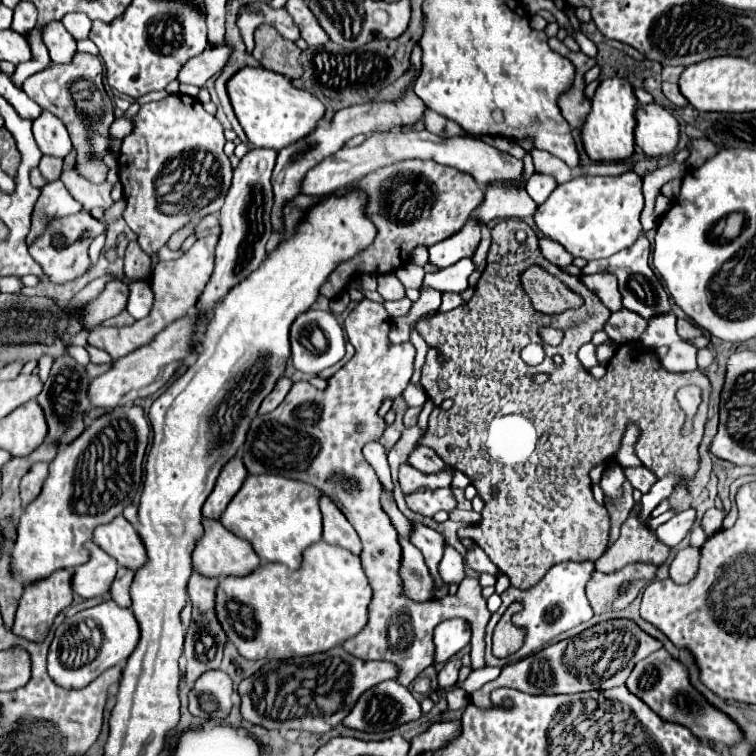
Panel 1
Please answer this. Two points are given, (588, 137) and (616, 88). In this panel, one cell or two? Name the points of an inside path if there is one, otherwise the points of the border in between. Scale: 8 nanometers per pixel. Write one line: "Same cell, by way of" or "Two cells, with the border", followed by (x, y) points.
Same cell, by way of (606, 130), (617, 96), (615, 89)

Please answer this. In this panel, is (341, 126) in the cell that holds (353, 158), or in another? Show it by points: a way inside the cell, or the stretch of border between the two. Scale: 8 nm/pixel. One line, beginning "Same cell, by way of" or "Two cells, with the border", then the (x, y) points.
Two cells, with the border (301, 194), (301, 184), (304, 182), (308, 171), (313, 169), (318, 163), (321, 163), (326, 157), (336, 154), (336, 151), (344, 147)

